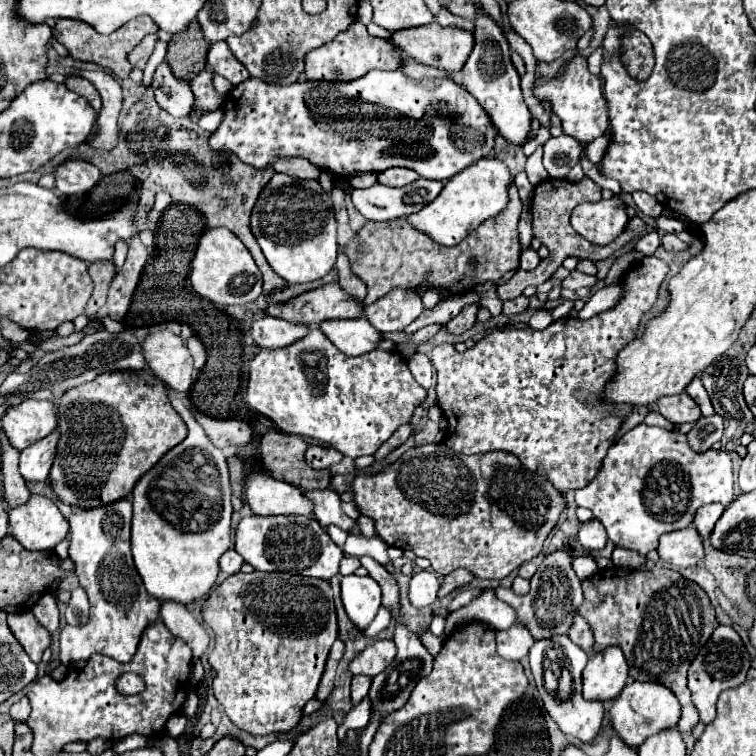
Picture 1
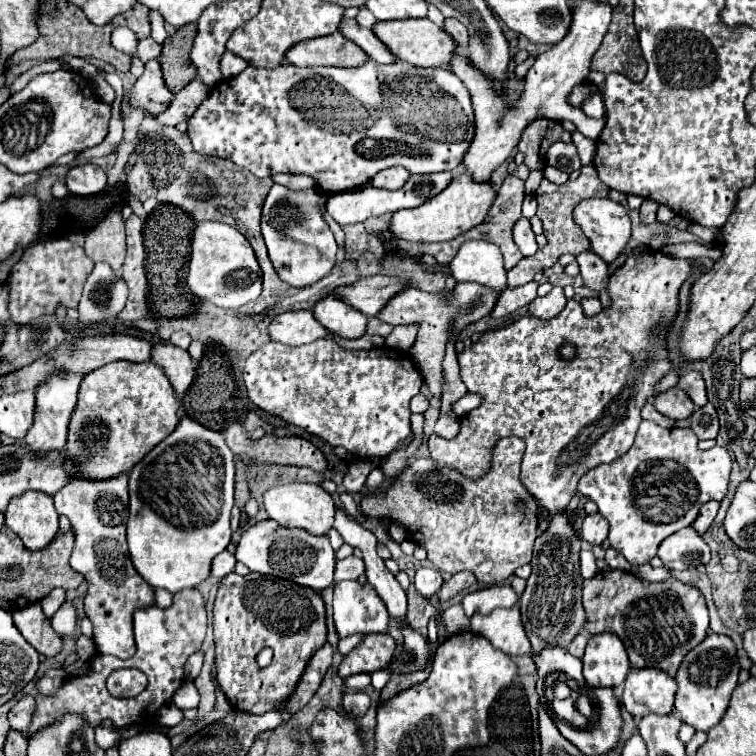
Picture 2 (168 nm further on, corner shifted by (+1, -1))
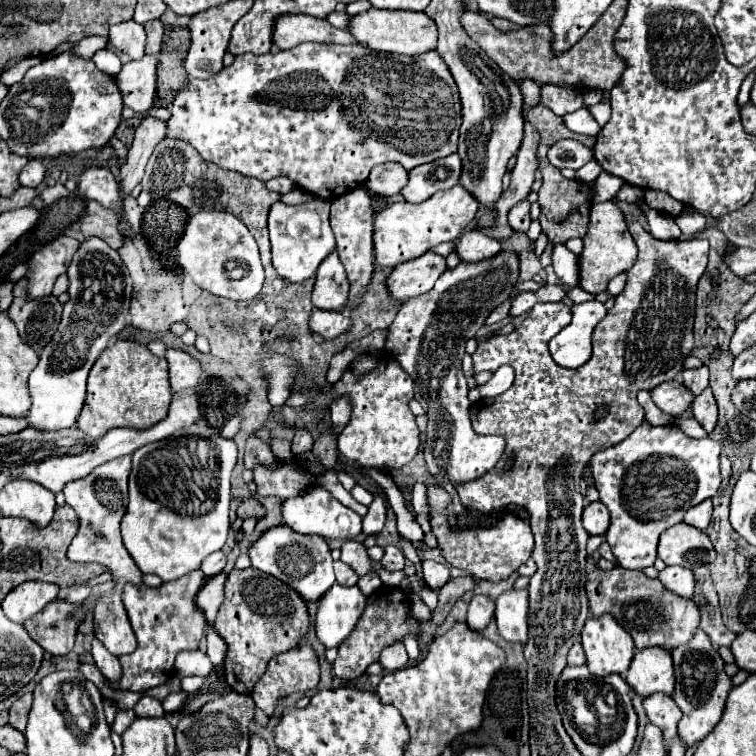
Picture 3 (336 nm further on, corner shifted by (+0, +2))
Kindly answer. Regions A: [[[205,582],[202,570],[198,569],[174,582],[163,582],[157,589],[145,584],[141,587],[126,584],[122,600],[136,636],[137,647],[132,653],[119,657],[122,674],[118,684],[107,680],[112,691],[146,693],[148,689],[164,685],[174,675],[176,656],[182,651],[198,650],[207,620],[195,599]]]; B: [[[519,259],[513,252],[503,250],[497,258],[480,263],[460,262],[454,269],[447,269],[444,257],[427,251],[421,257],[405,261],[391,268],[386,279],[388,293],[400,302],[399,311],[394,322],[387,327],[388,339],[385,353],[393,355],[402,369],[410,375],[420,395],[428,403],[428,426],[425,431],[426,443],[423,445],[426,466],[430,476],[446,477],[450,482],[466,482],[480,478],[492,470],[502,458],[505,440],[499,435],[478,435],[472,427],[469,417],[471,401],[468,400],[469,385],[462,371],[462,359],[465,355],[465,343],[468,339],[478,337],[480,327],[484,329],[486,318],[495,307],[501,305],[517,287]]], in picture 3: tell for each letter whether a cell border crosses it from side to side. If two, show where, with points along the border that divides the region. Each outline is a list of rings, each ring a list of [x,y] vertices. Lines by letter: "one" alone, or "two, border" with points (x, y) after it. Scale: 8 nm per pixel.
A: one
B: two, border (447, 270), (435, 280), (435, 283), (426, 292), (407, 298), (400, 303)

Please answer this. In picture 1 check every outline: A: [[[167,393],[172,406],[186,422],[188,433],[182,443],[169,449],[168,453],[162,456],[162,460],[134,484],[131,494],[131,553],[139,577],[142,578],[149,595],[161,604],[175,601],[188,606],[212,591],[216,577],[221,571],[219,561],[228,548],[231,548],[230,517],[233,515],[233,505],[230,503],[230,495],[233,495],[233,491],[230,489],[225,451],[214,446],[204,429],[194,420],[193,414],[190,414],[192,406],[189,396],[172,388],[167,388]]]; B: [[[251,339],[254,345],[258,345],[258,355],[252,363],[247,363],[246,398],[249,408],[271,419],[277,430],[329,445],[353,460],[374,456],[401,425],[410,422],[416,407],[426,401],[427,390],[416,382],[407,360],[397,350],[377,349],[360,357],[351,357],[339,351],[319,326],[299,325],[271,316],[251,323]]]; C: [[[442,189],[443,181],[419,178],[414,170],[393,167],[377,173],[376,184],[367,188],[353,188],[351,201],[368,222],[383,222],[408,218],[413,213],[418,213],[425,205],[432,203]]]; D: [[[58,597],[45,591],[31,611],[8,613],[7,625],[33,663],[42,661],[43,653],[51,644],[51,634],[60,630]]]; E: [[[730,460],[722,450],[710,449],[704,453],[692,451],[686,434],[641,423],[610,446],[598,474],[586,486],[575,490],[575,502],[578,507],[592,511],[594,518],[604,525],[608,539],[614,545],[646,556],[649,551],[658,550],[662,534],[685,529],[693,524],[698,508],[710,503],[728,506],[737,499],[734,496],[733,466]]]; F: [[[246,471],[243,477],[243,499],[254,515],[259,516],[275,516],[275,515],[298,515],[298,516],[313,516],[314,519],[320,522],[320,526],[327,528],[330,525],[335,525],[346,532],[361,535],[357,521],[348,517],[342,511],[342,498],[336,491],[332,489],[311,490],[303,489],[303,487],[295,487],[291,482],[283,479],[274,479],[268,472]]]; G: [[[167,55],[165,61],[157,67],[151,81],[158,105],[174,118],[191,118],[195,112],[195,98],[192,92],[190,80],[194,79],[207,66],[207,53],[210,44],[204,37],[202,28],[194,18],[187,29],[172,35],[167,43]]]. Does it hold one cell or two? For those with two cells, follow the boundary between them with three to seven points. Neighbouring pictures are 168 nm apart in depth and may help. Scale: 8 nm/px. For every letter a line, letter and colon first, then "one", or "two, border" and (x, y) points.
A: one
B: two, border (310, 327), (305, 335), (285, 346), (258, 349)
C: two, border (419, 178), (398, 187), (376, 182)
D: two, border (31, 611), (33, 616), (51, 633)
E: one
F: two, border (296, 488), (312, 503), (313, 515)
G: two, border (165, 60), (177, 77), (186, 78), (189, 81)

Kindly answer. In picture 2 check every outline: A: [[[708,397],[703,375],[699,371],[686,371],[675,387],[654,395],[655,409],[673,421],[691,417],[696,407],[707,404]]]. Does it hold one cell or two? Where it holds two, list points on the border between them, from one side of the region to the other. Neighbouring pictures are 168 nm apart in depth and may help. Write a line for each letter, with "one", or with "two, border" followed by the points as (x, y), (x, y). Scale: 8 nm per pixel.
A: two, border (676, 385), (687, 394), (696, 406)

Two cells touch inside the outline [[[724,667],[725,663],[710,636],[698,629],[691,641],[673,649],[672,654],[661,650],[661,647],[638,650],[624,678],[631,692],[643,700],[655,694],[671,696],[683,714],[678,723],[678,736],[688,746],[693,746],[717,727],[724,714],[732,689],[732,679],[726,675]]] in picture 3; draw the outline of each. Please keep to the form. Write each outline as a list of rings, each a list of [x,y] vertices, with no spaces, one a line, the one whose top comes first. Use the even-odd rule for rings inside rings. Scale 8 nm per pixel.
[[[702,629],[696,631],[691,641],[672,650],[672,660],[675,672],[675,689],[671,698],[679,710],[682,710],[683,714],[682,719],[679,719],[678,723],[678,736],[688,746],[693,746],[694,743],[705,739],[714,727],[717,727],[717,723],[720,722],[720,718],[724,714],[727,697],[732,689],[732,679],[724,671],[725,663],[718,652],[718,648],[714,646],[710,636]]]
[[[661,647],[642,648],[635,652],[624,678],[631,692],[643,700],[655,694],[671,696],[675,689],[672,654]]]

